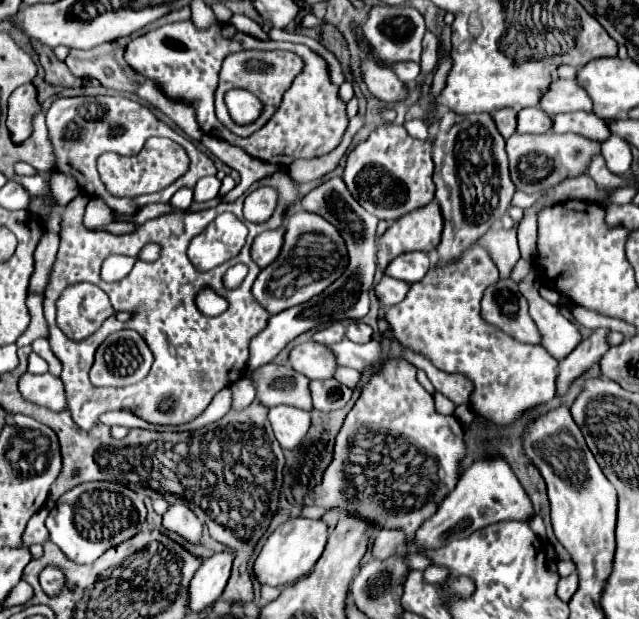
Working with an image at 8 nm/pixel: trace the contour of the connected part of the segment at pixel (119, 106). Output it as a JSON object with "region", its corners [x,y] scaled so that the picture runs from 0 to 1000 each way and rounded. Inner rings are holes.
{"region":[[[119,155],[119,158],[91,158],[78,178],[72,181],[72,200],[75,200],[75,210],[78,210],[78,226],[85,233],[85,242],[88,242],[88,265],[85,271],[100,278],[100,281],[113,281],[122,294],[122,300],[141,313],[141,317],[156,317],[166,323],[166,330],[178,339],[178,342],[188,342],[188,346],[213,346],[213,339],[219,339],[222,333],[228,330],[241,330],[241,326],[266,326],[269,313],[279,307],[279,304],[304,304],[304,297],[319,288],[319,284],[332,284],[338,281],[338,268],[335,262],[319,249],[313,246],[297,226],[291,226],[288,220],[282,220],[279,213],[272,213],[266,204],[260,204],[254,194],[247,194],[225,168],[219,165],[210,165],[203,158],[194,158],[194,155]],[[235,220],[260,220],[272,229],[279,229],[294,255],[297,255],[297,271],[288,284],[282,284],[282,291],[269,294],[266,300],[260,300],[257,307],[244,310],[244,313],[225,313],[225,317],[216,317],[216,320],[182,320],[175,317],[156,284],[153,284],[153,275],[150,275],[150,255],[160,249],[160,246],[182,246],[182,249],[191,249],[191,252],[207,252],[210,246],[219,246],[225,229],[235,223]]]}

